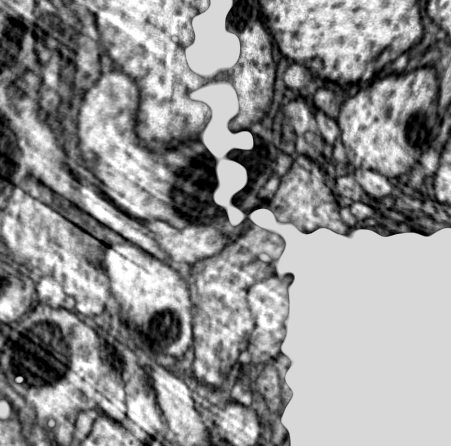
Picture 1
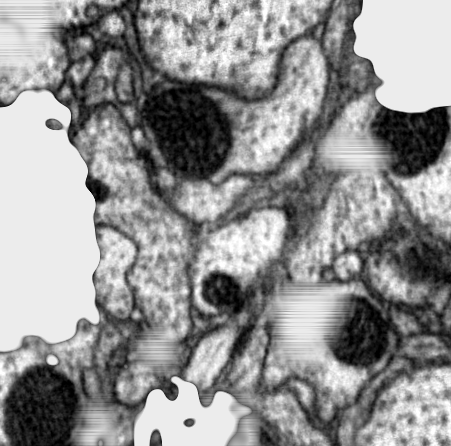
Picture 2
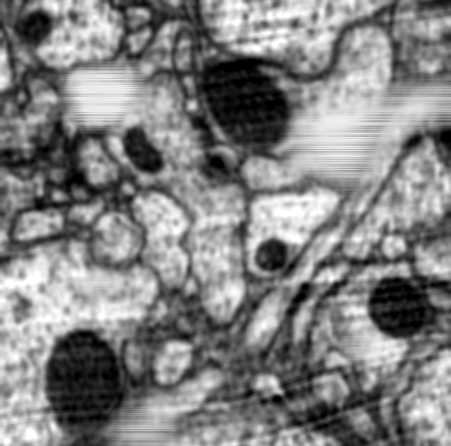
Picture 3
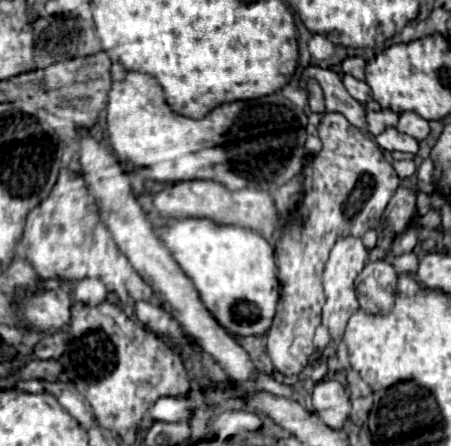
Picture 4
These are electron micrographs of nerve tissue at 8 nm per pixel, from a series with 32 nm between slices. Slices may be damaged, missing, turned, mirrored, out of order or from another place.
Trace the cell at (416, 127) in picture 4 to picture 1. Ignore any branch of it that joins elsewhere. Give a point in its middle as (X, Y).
(374, 185)

